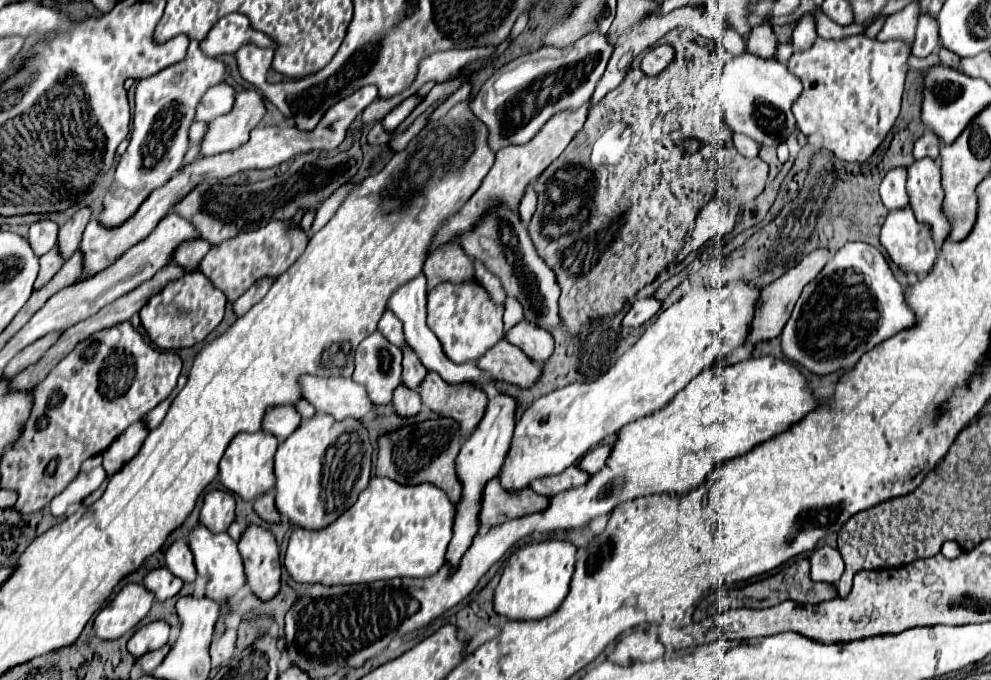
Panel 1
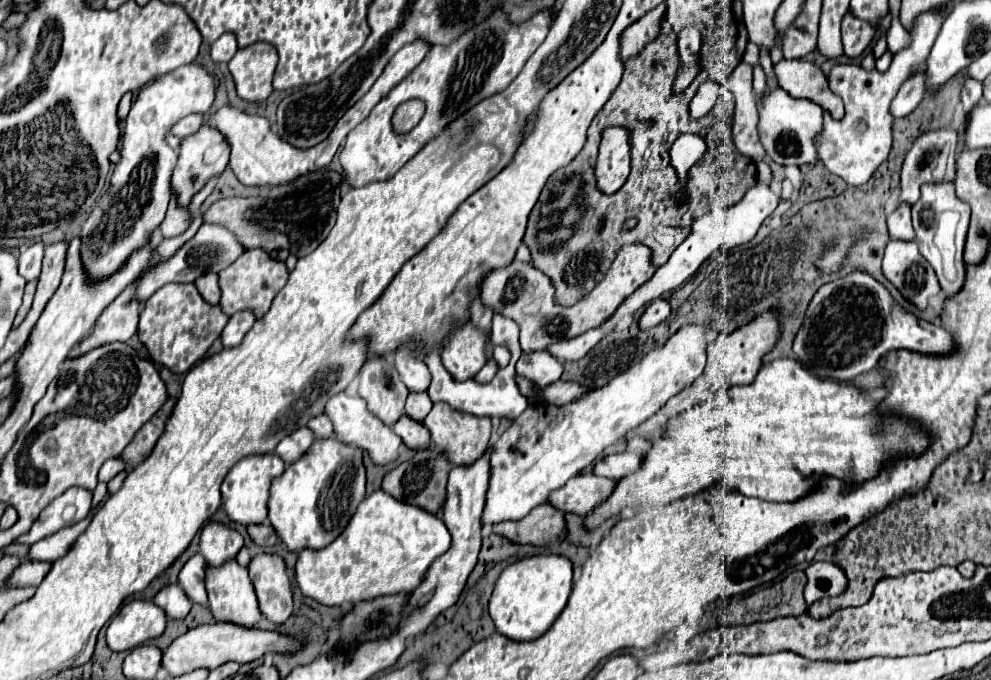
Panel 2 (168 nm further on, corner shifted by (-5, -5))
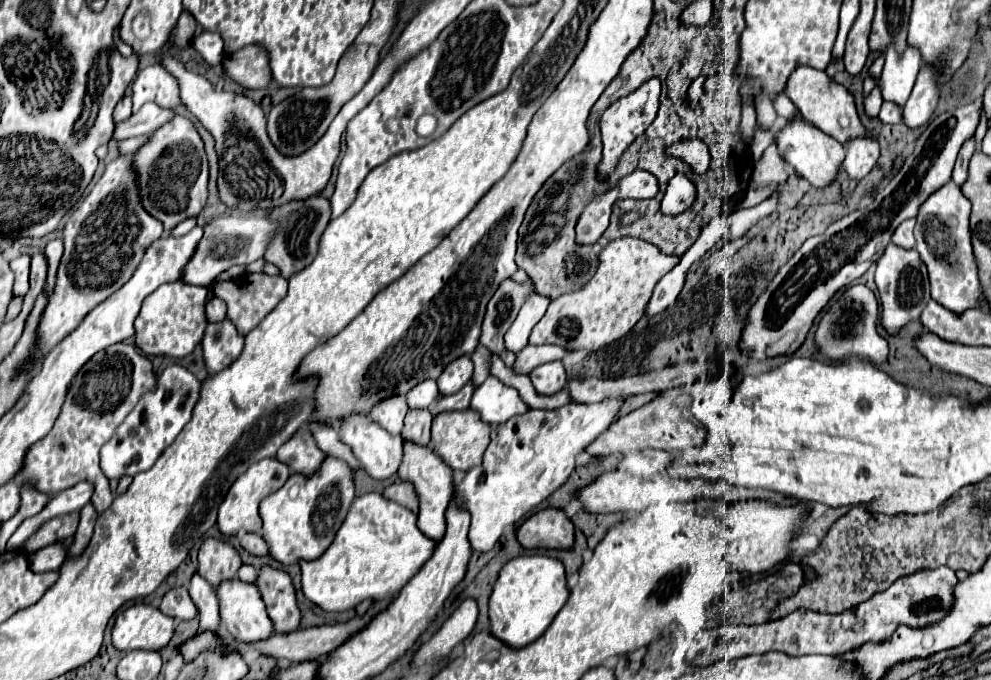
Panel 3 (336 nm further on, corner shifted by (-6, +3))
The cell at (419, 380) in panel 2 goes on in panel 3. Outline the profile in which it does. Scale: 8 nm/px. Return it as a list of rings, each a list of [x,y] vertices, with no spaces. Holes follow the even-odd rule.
[[[425,379],[425,381],[417,383],[407,393],[407,403],[409,403],[411,409],[429,407],[435,401],[435,395],[437,395],[437,383],[435,383],[435,379]]]

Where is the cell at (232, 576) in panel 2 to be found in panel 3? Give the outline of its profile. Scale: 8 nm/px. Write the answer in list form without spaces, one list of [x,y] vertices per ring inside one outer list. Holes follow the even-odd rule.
[[[239,577],[225,579],[217,587],[217,599],[219,599],[219,607],[221,607],[221,629],[229,637],[251,643],[251,641],[267,639],[273,633],[273,623],[263,607],[263,599],[253,583],[245,583]]]

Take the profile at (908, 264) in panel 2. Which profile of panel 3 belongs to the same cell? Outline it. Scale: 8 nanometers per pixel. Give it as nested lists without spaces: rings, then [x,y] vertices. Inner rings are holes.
[[[889,243],[877,261],[875,283],[881,301],[881,325],[889,333],[897,333],[907,321],[917,319],[931,301],[927,265],[919,259],[919,253],[915,249],[903,249],[895,247],[895,243]]]

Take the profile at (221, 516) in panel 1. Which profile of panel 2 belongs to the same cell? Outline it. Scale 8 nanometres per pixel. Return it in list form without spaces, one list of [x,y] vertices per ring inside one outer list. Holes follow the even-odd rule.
[[[208,523],[200,533],[200,553],[206,559],[206,567],[220,567],[230,559],[236,559],[242,545],[242,537],[220,523]]]

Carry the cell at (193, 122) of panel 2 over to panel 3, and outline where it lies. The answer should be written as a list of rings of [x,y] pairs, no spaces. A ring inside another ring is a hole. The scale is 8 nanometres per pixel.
[[[145,103],[139,113],[133,113],[127,121],[115,125],[113,139],[123,141],[123,139],[129,139],[129,137],[145,135],[145,133],[151,135],[153,131],[157,131],[159,127],[169,123],[173,117],[175,117],[175,111],[163,109],[155,103]]]

